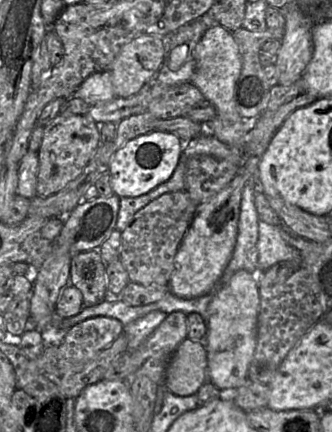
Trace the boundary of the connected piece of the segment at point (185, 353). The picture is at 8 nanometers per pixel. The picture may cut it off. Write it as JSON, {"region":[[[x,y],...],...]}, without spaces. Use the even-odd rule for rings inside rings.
{"region":[[[187,337],[178,345],[169,360],[164,386],[178,396],[196,394],[208,381],[207,366],[204,342]]]}

